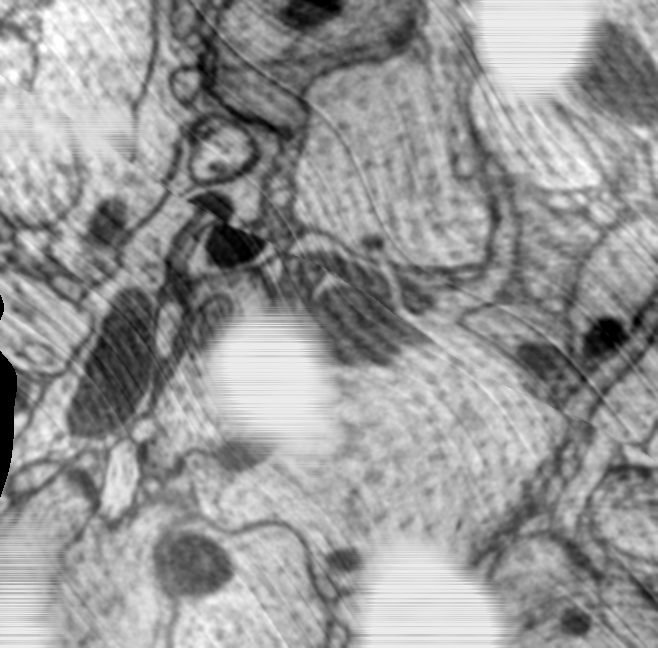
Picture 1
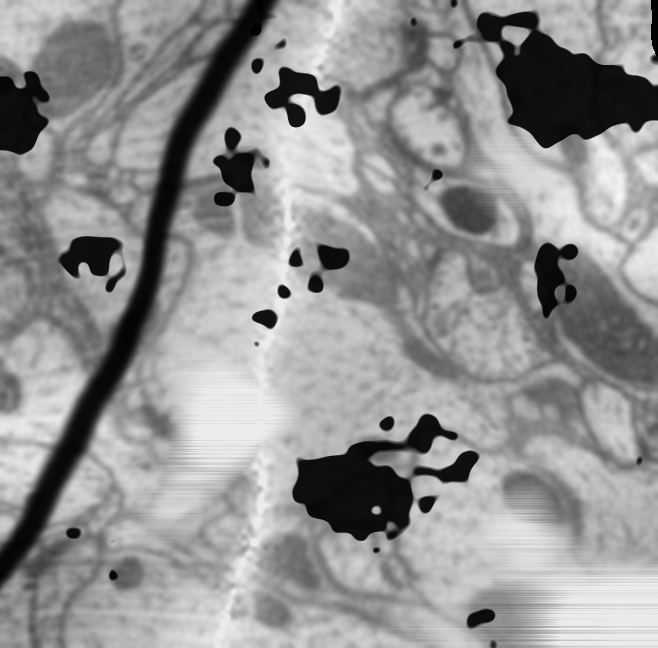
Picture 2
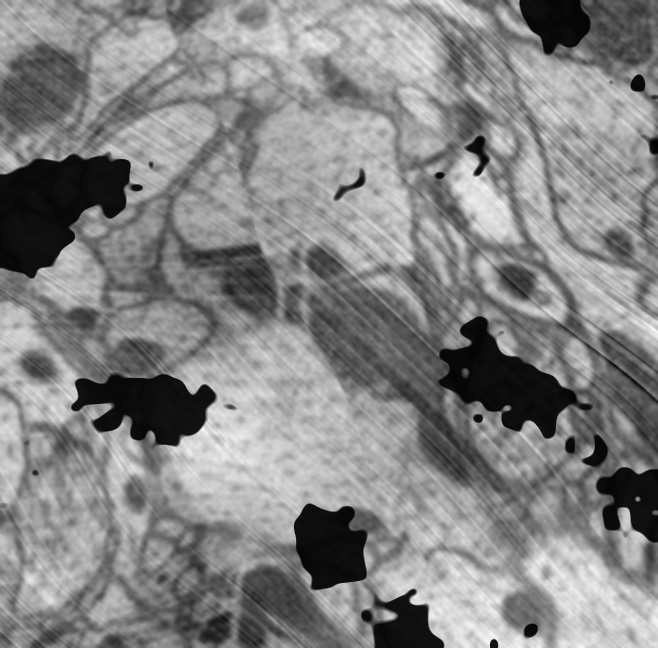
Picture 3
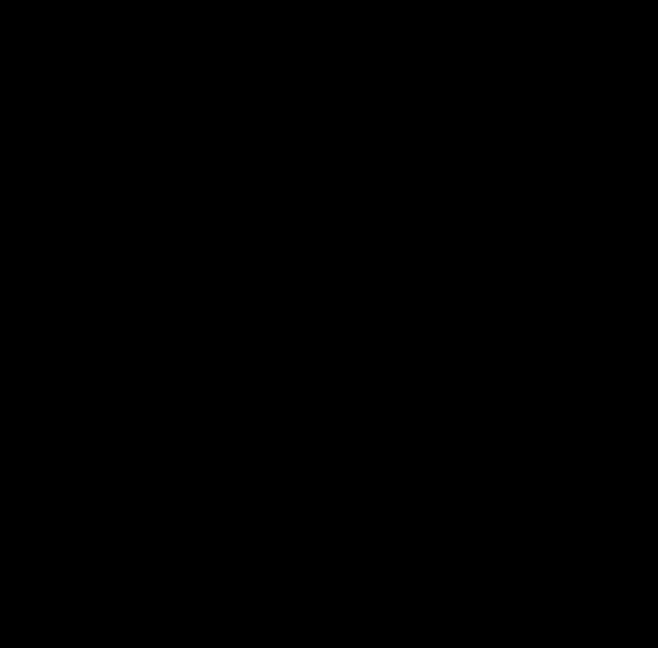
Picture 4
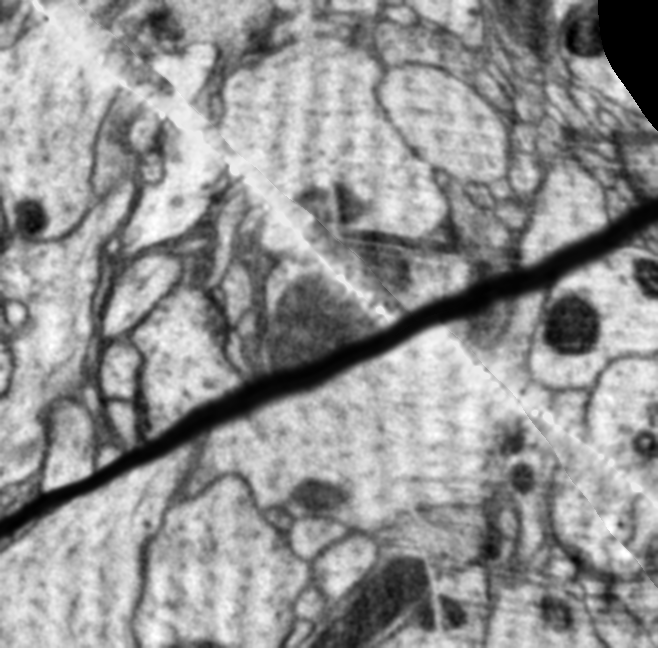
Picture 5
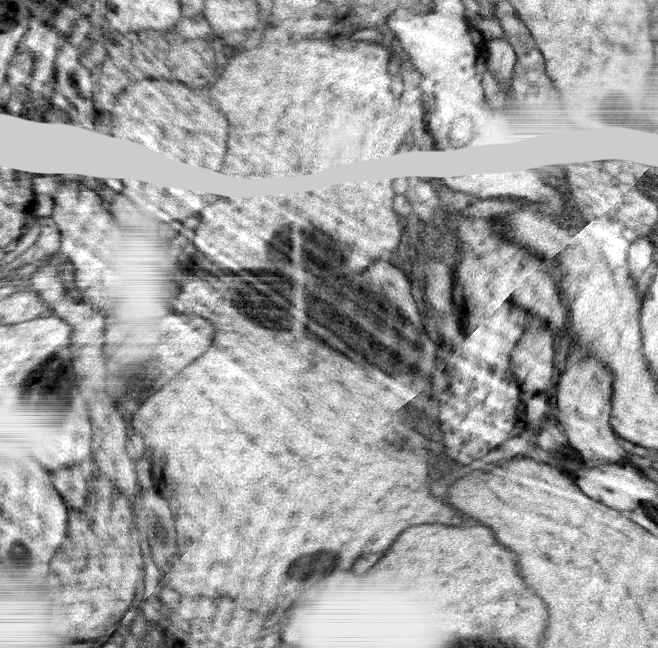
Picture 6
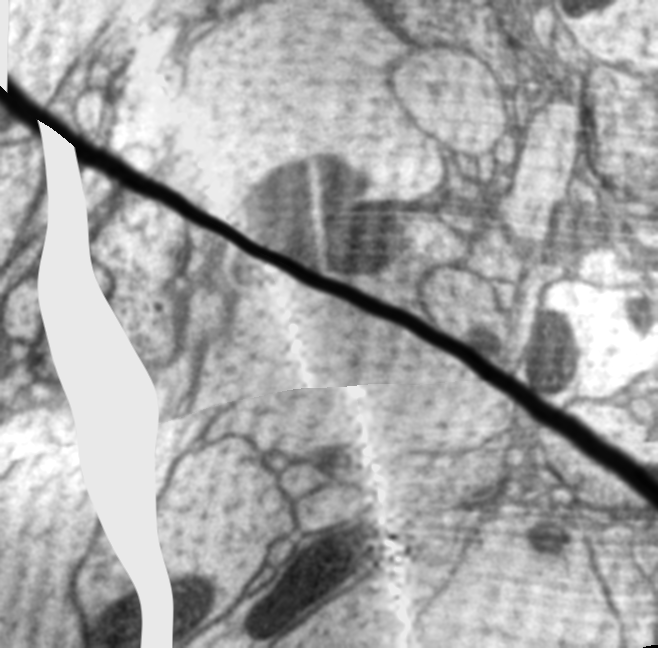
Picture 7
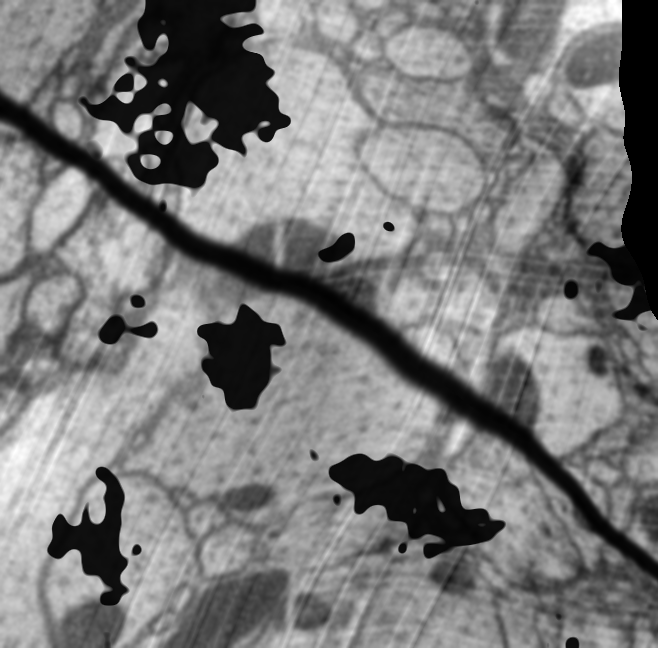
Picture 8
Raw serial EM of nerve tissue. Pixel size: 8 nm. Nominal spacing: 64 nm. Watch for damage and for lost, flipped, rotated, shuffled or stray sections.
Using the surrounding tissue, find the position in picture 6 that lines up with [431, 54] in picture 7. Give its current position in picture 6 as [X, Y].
[181, 97]

